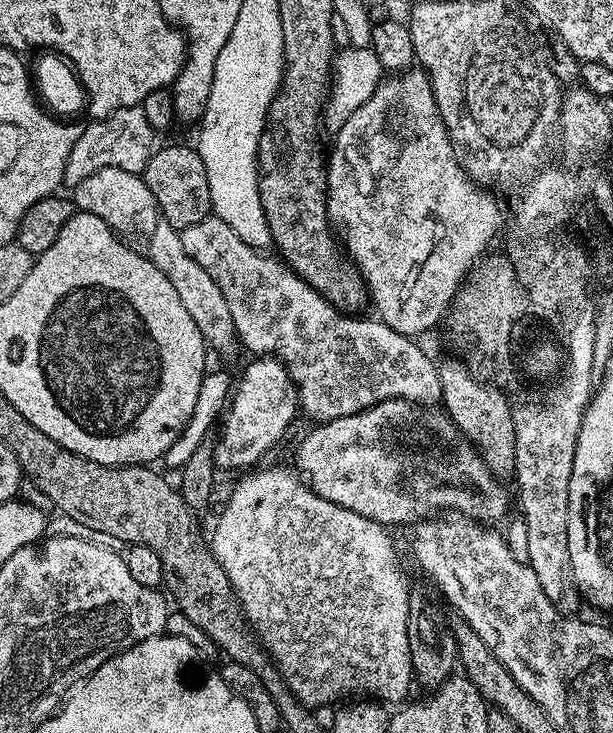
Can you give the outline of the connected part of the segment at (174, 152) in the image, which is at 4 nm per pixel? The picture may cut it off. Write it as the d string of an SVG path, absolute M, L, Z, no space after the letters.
M172 144L169 148L157 147L142 175L170 226L183 230L209 219L212 212L210 182L206 182L206 166L202 166L202 158L195 147L183 148L180 144Z

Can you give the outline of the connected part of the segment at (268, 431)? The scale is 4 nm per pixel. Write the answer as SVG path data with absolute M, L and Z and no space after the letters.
M261 355L252 361L248 373L235 385L222 420L224 433L218 436L216 446L216 462L221 469L246 470L259 465L259 460L284 439L286 430L298 416L298 389L283 361L271 355Z

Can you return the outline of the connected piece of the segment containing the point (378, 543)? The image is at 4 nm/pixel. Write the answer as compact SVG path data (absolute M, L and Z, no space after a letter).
M291 467L288 468L264 468L259 470L249 471L236 484L236 489L228 496L228 501L224 504L224 509L220 512L220 517L216 520L216 529L213 530L212 536L210 535L210 547L212 555L216 557L218 563L222 566L222 570L226 570L226 578L230 578L232 589L236 592L236 597L240 600L240 610L244 614L245 620L248 621L248 627L255 632L256 637L260 643L264 645L269 657L275 660L276 668L280 671L285 684L288 685L289 692L297 696L303 704L309 706L317 706L316 704L328 704L331 700L339 701L341 698L348 698L351 692L360 692L356 694L363 694L368 698L375 698L380 702L387 702L389 705L396 706L405 699L404 695L407 694L411 688L414 688L414 677L412 674L412 663L410 662L410 646L408 645L408 598L410 595L410 587L408 588L408 580L404 577L404 572L400 569L400 560L396 557L396 548L392 545L392 540L388 537L389 529L383 524L374 522L370 518L362 518L362 514L354 514L354 510L346 510L342 506L338 506L334 502L330 502L326 498L322 498L315 490L308 487L307 483Z

